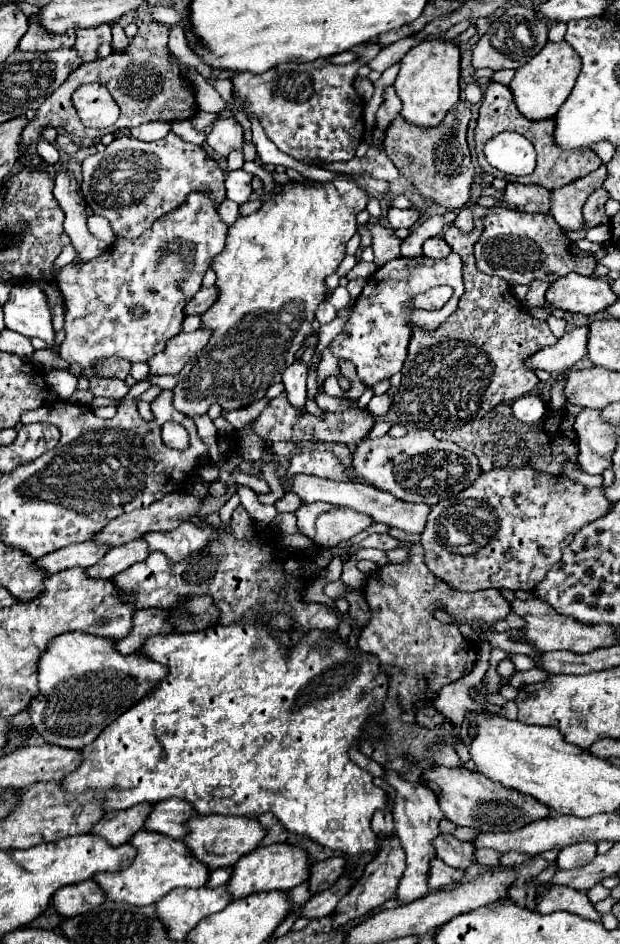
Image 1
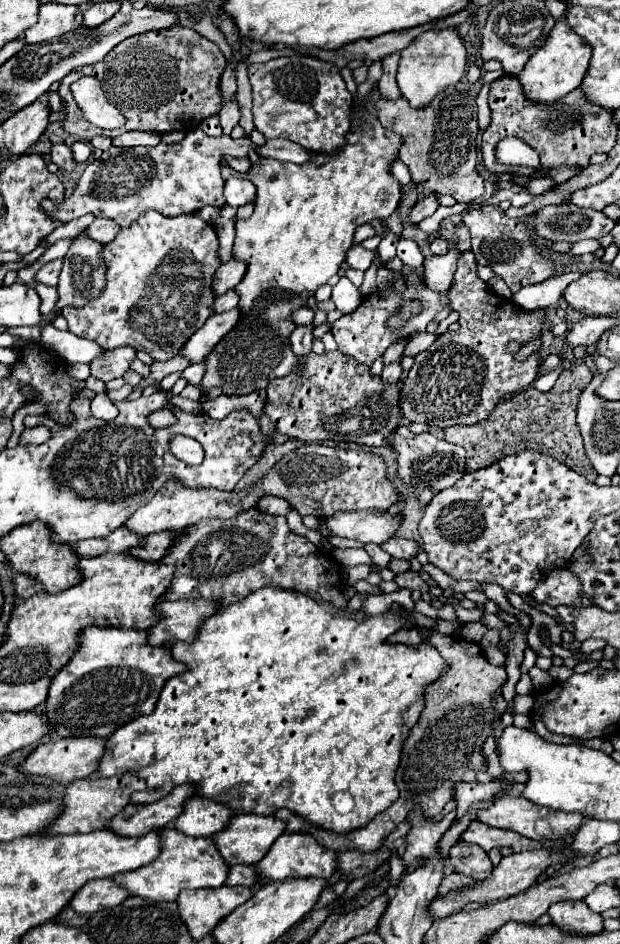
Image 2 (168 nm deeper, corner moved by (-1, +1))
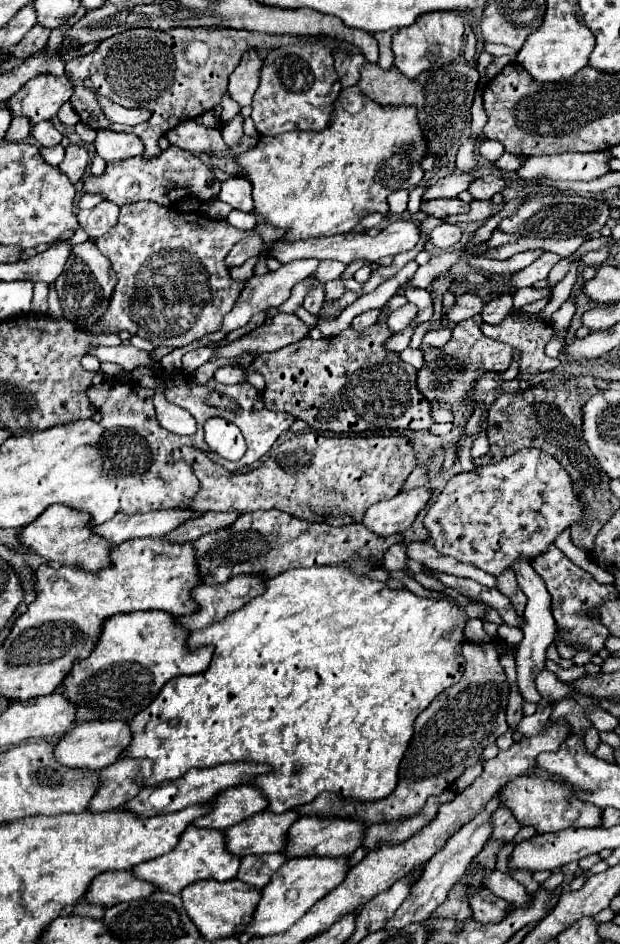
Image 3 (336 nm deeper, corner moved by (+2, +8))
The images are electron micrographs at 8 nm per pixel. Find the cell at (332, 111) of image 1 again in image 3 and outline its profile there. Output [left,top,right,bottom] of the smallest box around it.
[251,44,341,136]

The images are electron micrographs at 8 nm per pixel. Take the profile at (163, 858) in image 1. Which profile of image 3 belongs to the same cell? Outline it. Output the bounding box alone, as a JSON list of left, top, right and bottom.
[131,826,239,892]

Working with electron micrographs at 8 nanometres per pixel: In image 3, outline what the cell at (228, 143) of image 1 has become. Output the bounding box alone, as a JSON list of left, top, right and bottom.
[227,52,263,106]

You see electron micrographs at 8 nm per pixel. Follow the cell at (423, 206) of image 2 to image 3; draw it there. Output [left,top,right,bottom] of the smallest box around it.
[423,174,473,202]

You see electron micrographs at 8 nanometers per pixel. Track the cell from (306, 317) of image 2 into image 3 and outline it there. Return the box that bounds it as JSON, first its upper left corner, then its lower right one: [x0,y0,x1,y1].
[221,258,319,332]

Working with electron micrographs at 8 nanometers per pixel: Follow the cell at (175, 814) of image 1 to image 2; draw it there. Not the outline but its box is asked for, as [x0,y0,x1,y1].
[174,797,234,837]

